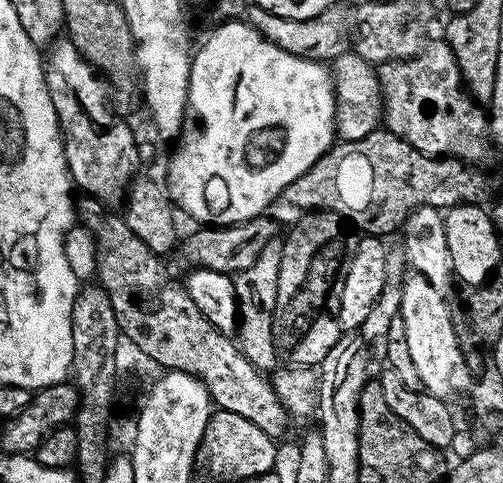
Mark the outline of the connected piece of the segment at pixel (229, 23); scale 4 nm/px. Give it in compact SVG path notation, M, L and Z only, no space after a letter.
M224 20L219 23L220 27L205 40L191 55L192 67L189 70L189 96L188 105L191 113L200 117L200 135L196 142L184 142L172 154L168 162L168 182L166 189L169 198L177 207L180 206L196 221L196 224L204 226L236 226L239 222L245 222L251 218L259 218L265 213L264 210L275 198L283 195L284 189L298 176L302 176L311 166L318 161L327 150L333 149L336 132L336 87L332 84L332 71L325 63L315 62L302 56L294 56L278 44L266 40L260 35L259 30L249 26L244 20Z

